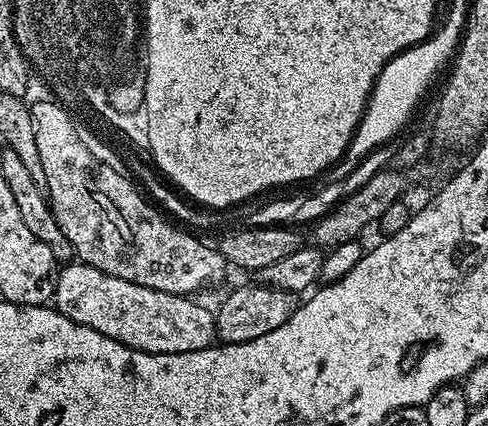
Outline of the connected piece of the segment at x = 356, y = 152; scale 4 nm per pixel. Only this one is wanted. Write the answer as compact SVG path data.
M448 23L444 31L432 40L432 43L424 47L416 48L416 51L409 52L403 58L397 59L391 66L384 64L382 73L376 76L376 83L372 87L372 96L368 98L368 107L364 110L362 121L354 133L354 144L352 154L348 154L348 163L338 163L337 172L334 177L343 176L345 172L351 171L352 167L359 165L373 150L387 144L400 131L400 126L409 122L407 118L408 108L420 94L421 87L427 83L428 76L435 71L437 64L449 53L449 48L459 36L463 36L464 30L460 23Z

